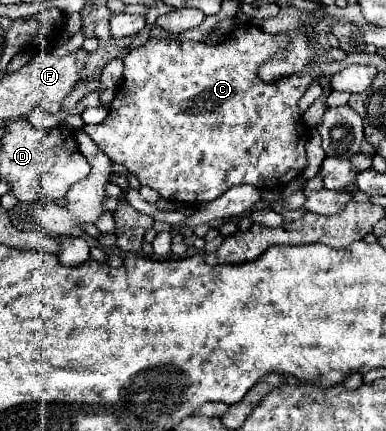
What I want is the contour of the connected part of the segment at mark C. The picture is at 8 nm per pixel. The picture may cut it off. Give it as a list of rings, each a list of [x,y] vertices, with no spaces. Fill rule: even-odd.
[[[254,24],[236,26],[230,34],[226,34],[222,38],[222,42],[212,44],[212,46],[202,44],[202,42],[190,42],[190,40],[156,40],[156,38],[152,38],[142,48],[132,50],[124,56],[124,78],[122,78],[120,86],[116,88],[114,100],[110,102],[108,118],[102,124],[96,124],[96,126],[86,124],[84,132],[96,142],[96,146],[112,162],[126,166],[128,172],[138,178],[140,186],[148,186],[148,188],[156,190],[166,200],[176,200],[176,202],[184,202],[184,204],[204,204],[204,202],[220,198],[226,190],[230,190],[232,186],[240,186],[240,184],[250,184],[250,186],[258,186],[258,188],[286,184],[286,182],[298,178],[306,168],[304,144],[308,140],[308,130],[306,130],[306,126],[302,122],[302,116],[298,112],[298,100],[304,96],[306,88],[312,84],[316,72],[312,68],[306,68],[298,76],[290,76],[290,78],[284,78],[282,82],[274,82],[274,84],[264,84],[256,76],[256,70],[264,60],[268,60],[274,52],[278,52],[280,46],[282,46],[280,36],[268,36],[266,32],[258,30]]]

